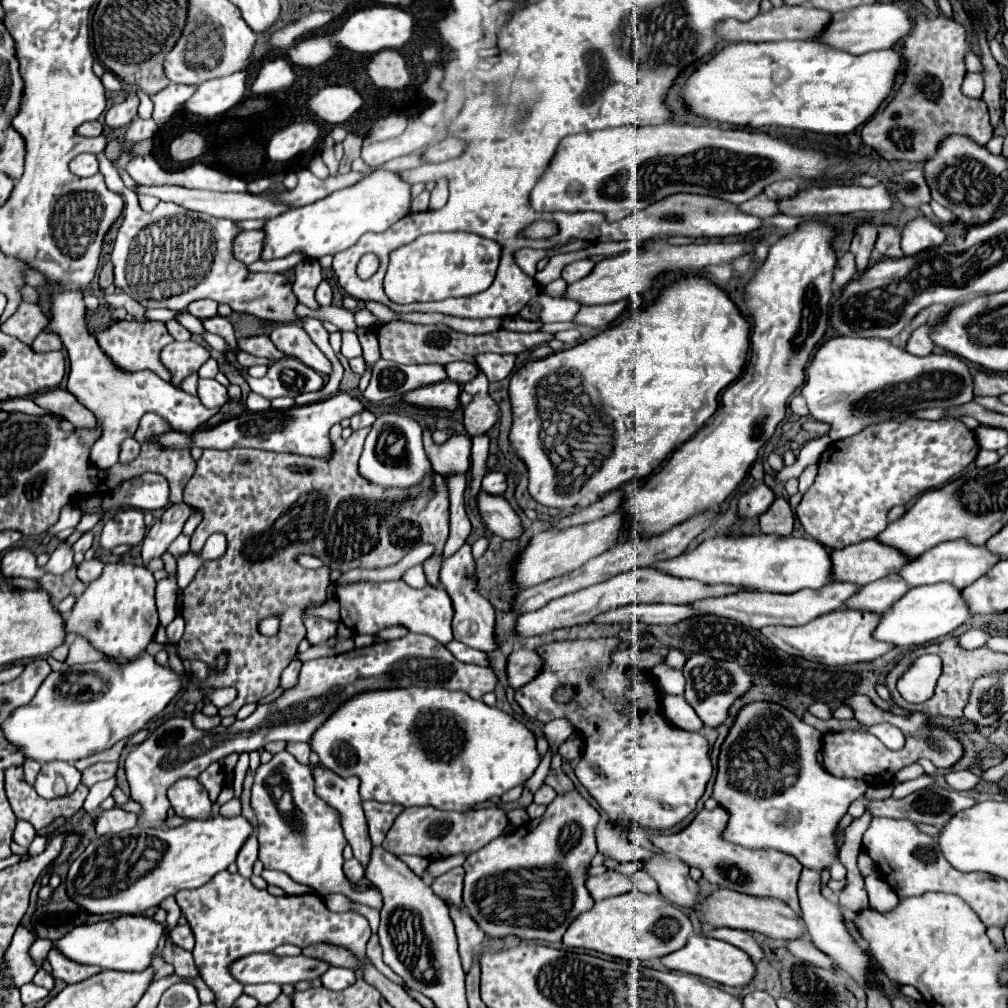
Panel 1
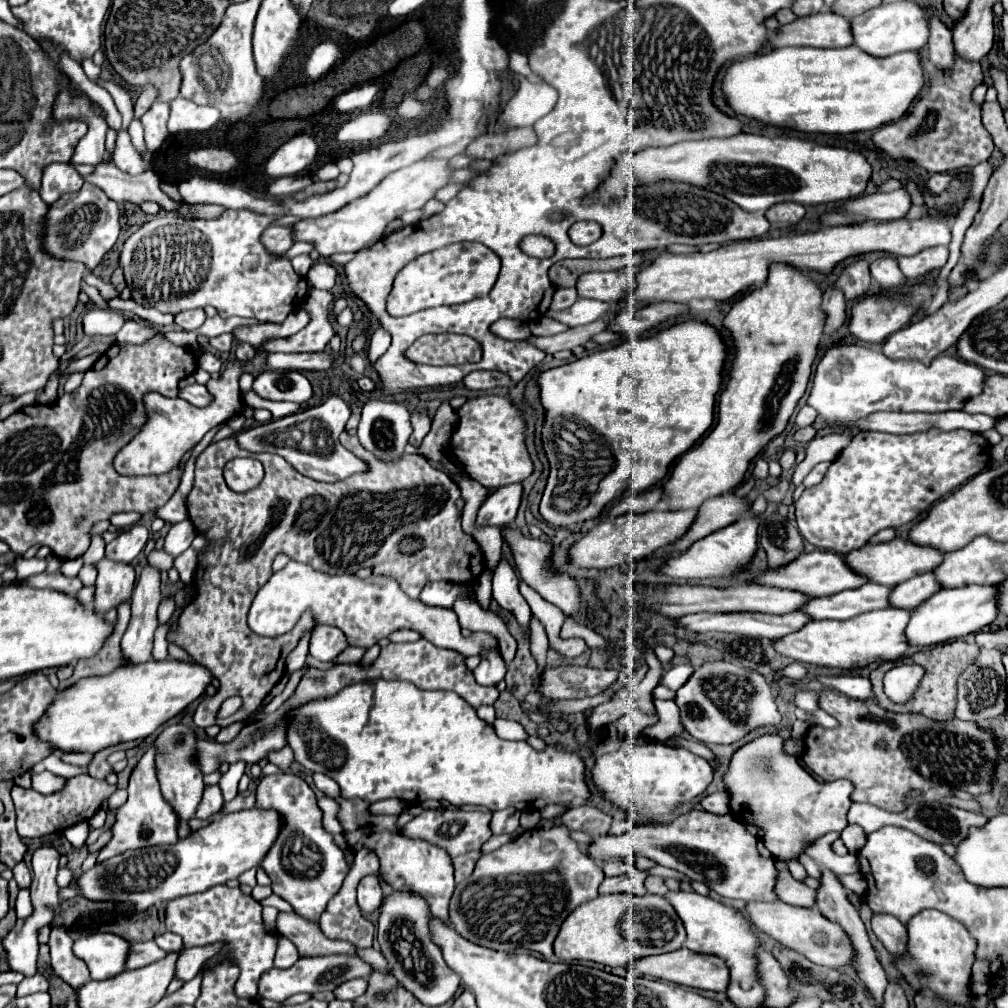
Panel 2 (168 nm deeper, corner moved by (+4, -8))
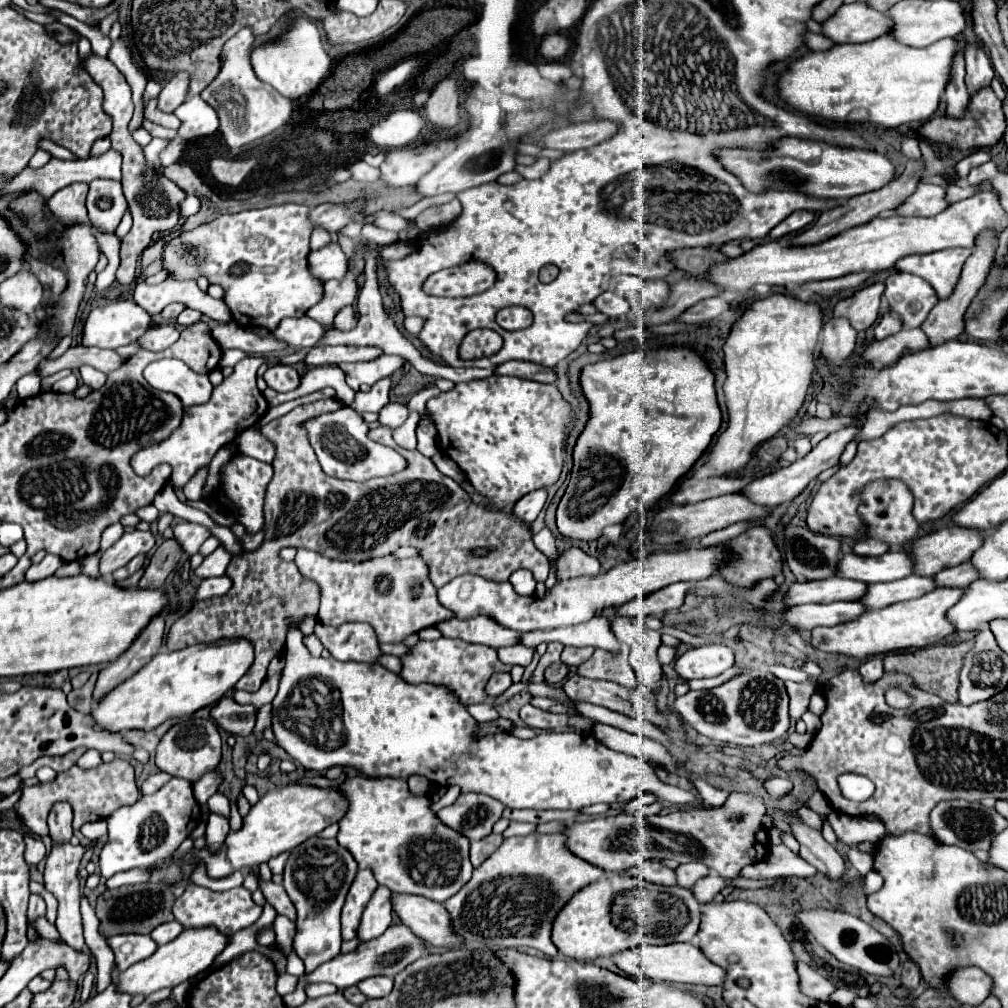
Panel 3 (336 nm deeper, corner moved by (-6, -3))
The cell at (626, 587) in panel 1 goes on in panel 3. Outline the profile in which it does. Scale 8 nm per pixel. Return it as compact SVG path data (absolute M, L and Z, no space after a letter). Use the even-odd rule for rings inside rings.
M842 577L794 583L788 591L788 605L858 601L858 595L862 595L862 591L866 591L866 583Z

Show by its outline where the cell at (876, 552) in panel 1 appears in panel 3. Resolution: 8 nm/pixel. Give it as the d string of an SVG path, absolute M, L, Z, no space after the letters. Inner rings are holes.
M950 525L916 539L912 547L916 559L914 573L936 575L942 569L968 561L970 555L982 545L982 539L986 539L986 535L986 531Z

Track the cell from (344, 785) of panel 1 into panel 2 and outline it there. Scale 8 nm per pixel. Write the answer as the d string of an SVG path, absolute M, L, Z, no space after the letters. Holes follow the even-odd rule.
M364 876L364 880L360 880L358 884L358 906L362 912L374 912L378 910L382 902L382 888L378 882L378 876Z

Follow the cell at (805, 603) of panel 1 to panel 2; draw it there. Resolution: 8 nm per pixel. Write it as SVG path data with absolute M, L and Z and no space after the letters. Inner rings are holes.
M868 582L834 596L812 598L798 612L804 612L810 620L848 620L876 608L888 608L888 594L888 586Z

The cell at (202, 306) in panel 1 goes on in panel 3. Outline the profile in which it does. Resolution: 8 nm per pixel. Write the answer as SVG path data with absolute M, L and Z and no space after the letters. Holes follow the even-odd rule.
M184 309L178 317L176 317L176 323L180 325L180 327L188 327L188 325L194 325L196 321L200 321L202 319L202 313L198 313L198 311L194 311L194 309Z

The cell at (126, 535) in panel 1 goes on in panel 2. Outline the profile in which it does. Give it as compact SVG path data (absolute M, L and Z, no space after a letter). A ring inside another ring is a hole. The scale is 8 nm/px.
M132 524L128 530L122 530L110 544L106 544L106 558L114 562L132 562L148 540L148 528L144 524Z

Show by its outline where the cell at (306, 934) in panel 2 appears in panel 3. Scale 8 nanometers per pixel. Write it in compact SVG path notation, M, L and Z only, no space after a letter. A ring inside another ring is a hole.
M258 875L258 889L264 893L266 901L280 913L280 915L286 915L288 919L296 921L296 909L292 907L292 901L288 899L286 891L282 885L274 883L274 881L262 881L262 877Z

